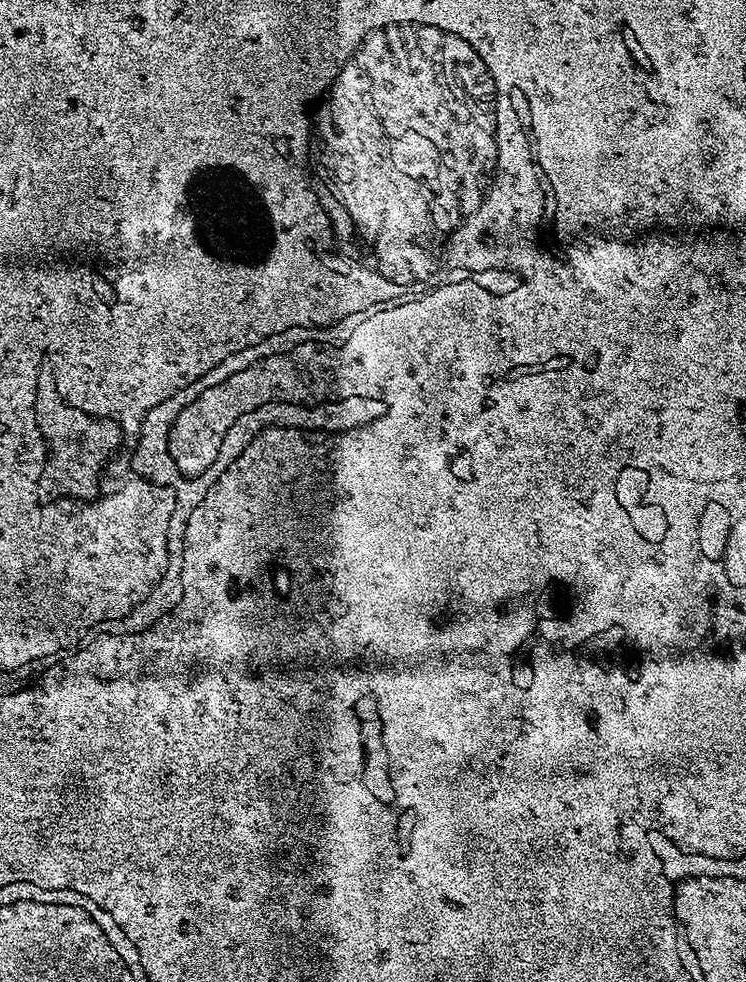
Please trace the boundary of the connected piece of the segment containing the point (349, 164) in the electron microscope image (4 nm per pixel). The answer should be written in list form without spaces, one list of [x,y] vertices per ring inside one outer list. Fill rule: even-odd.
[[[384,20],[384,24],[376,24],[376,28],[368,28],[356,44],[352,44],[352,52],[344,56],[340,68],[328,76],[328,84],[324,88],[312,92],[306,101],[308,109],[304,111],[304,184],[308,184],[308,192],[312,192],[312,200],[316,200],[316,208],[324,212],[324,220],[328,220],[328,236],[332,236],[332,252],[340,256],[340,260],[348,260],[348,264],[362,264],[362,304],[365,309],[389,308],[390,306],[402,306],[413,302],[423,302],[424,296],[432,296],[432,292],[445,292],[447,288],[457,288],[479,281],[486,271],[486,262],[477,260],[470,245],[464,240],[464,228],[476,216],[480,216],[480,208],[488,204],[492,192],[496,192],[496,184],[500,184],[500,80],[496,80],[496,72],[492,72],[492,64],[484,60],[484,52],[476,48],[476,40],[468,40],[464,32],[456,32],[456,28],[440,28],[440,24],[428,24],[428,20]]]

